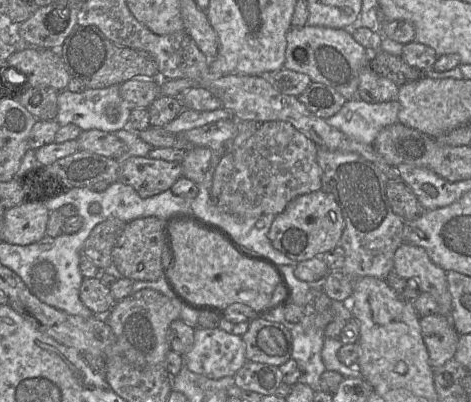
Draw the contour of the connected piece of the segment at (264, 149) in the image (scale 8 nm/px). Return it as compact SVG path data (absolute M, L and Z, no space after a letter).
M288 122L259 123L256 132L248 140L240 147L228 150L222 156L214 171L210 199L223 212L239 219L254 219L268 214L278 215L296 197L321 189L321 170L317 162L317 151L316 143Z

